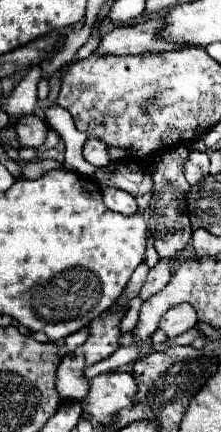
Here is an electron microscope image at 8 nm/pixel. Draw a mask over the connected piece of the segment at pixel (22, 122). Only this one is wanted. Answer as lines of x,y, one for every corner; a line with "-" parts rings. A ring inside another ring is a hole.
27,115
17,121
17,135
23,147
39,147
47,137
47,123
37,115

